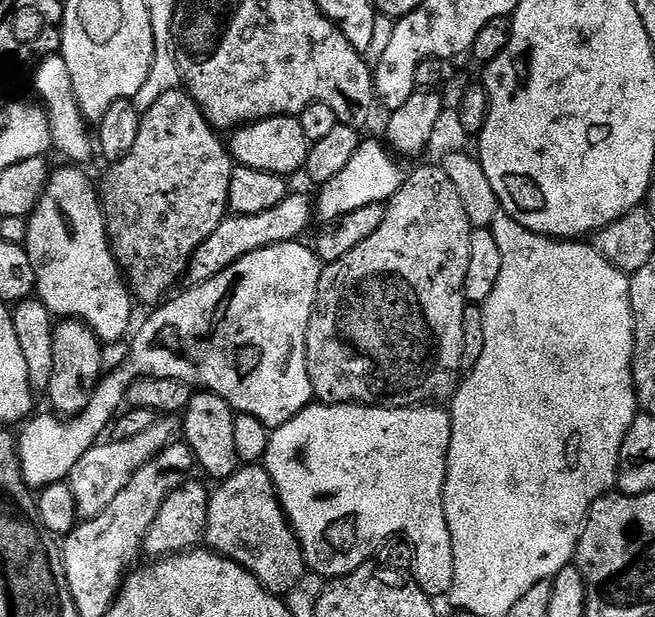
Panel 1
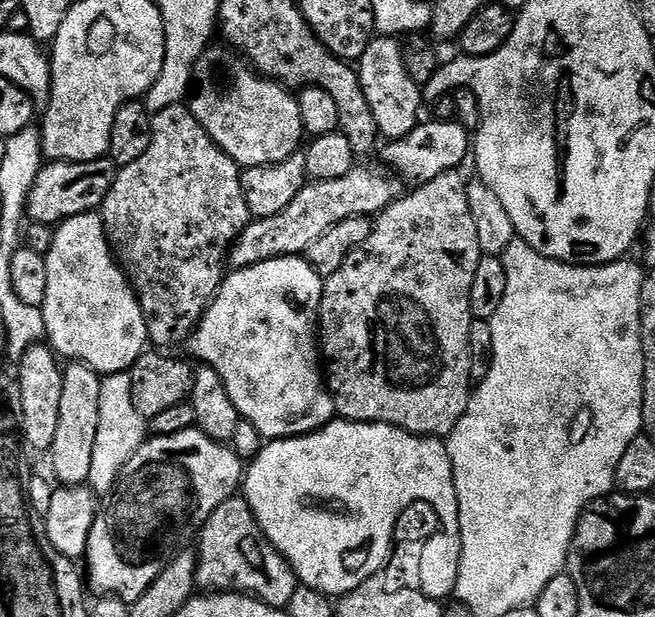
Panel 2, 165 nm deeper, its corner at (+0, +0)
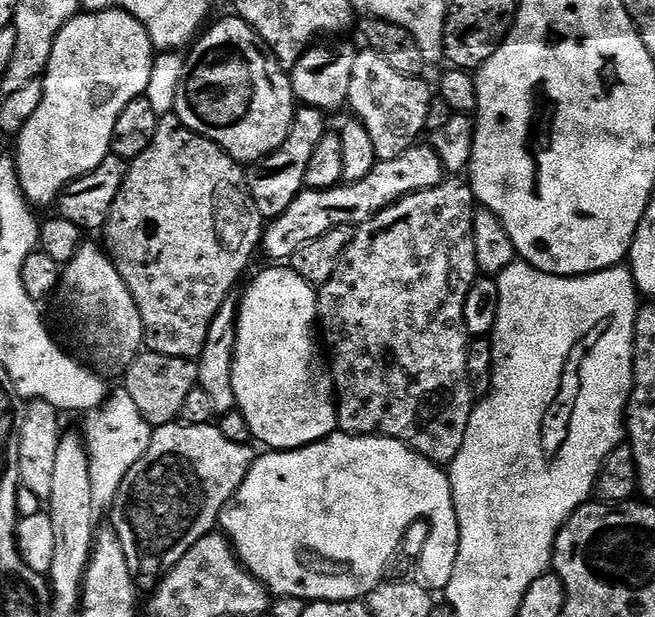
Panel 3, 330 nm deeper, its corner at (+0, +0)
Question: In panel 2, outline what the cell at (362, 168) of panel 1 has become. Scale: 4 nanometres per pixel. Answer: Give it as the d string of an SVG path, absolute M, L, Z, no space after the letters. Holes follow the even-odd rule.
M428 118L417 123L416 128L410 130L405 136L397 140L387 141L379 149L378 156L381 156L389 164L387 167L401 181L413 180L411 183L419 186L438 178L438 174L457 171L461 167L459 164L467 156L469 159L470 132L456 120L433 120Z

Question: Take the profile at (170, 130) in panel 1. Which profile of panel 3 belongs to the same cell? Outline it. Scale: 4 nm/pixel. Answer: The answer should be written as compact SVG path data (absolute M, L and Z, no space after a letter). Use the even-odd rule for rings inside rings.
M174 114L160 117L160 125L154 134L154 142L138 154L128 166L126 182L122 182L122 190L118 190L118 198L114 198L114 206L110 206L110 218L103 226L103 247L108 256L114 262L118 274L122 274L122 282L130 290L134 302L138 306L138 314L142 314L142 326L144 327L144 346L149 352L166 354L170 358L186 358L196 360L202 354L202 346L206 346L206 334L210 334L210 322L214 322L214 314L233 295L232 287L244 276L252 255L258 252L264 238L266 221L261 216L258 206L254 206L252 196L248 193L248 181L246 172L241 165L236 163L233 156L228 156L214 142L210 142L205 136L191 132L180 123L180 119Z

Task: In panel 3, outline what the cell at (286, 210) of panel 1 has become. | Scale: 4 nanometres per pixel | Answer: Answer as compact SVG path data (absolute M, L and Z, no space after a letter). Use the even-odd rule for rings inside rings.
M417 142L410 145L398 158L377 160L374 170L362 178L362 182L345 184L326 190L307 189L286 206L282 215L277 216L264 229L262 252L272 262L291 261L294 250L306 246L306 242L314 242L314 238L322 238L330 230L347 224L359 226L372 220L379 212L386 210L403 196L409 196L422 190L436 188L446 179L444 163L431 143Z

